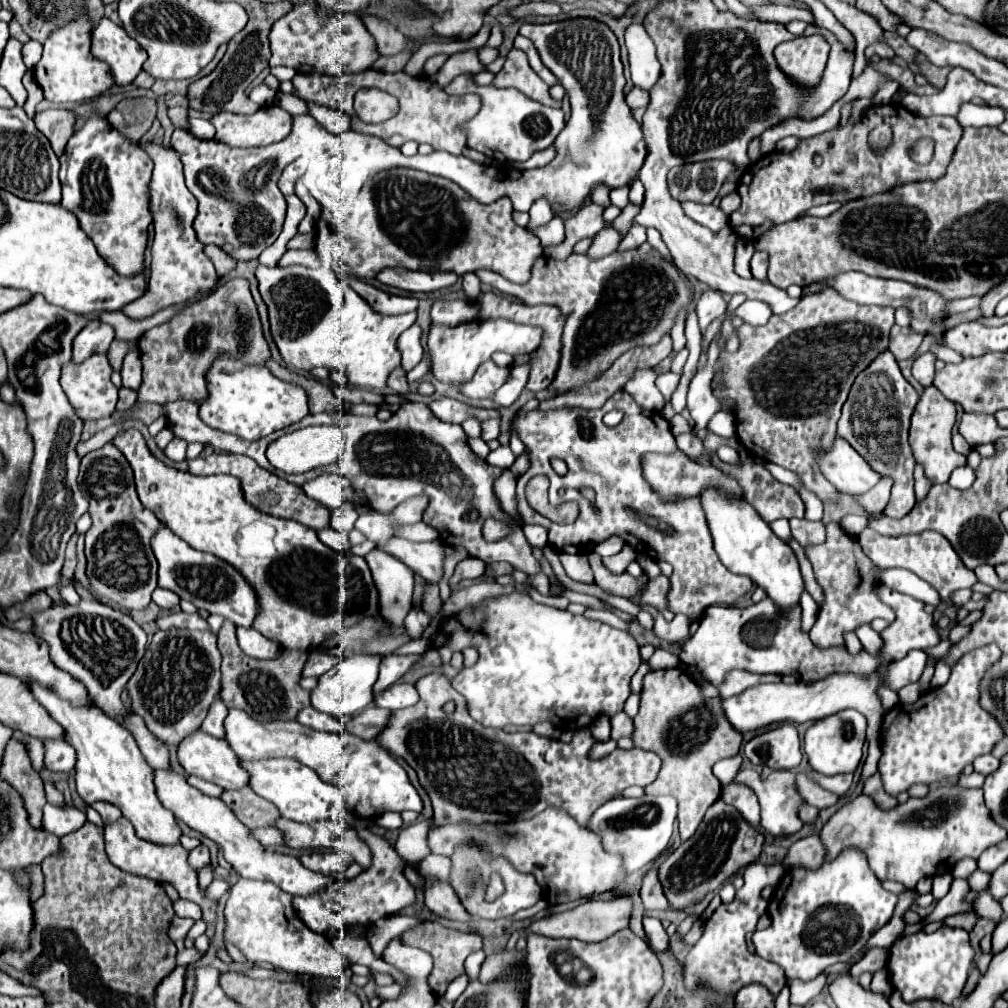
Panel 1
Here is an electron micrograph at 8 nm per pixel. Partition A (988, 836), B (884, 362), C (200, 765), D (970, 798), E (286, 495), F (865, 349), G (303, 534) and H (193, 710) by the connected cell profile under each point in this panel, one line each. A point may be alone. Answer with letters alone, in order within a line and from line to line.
A D
B
C
E
F
G
H

